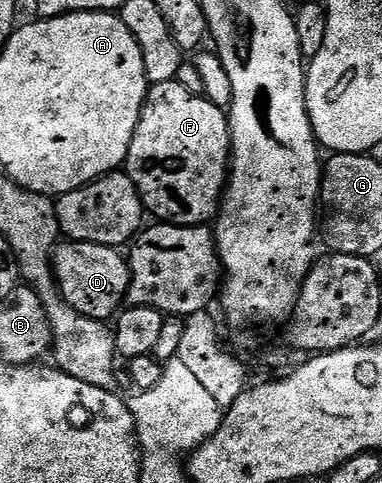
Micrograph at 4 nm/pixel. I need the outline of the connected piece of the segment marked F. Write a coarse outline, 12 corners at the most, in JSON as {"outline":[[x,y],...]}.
{"outline":[[153,83],[126,174],[145,212],[215,220],[232,134],[225,108]]}

